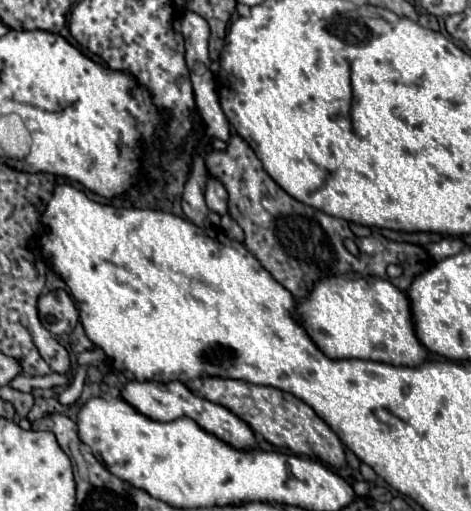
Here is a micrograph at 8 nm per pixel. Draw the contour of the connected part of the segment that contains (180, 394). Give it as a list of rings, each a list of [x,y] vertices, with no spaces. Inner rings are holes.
[[[126,381],[120,387],[120,397],[126,403],[130,403],[134,409],[138,409],[138,413],[142,413],[142,415],[146,415],[146,417],[150,417],[154,421],[174,421],[178,417],[190,417],[202,429],[206,429],[208,433],[216,435],[218,439],[226,441],[228,445],[232,445],[236,449],[252,449],[252,447],[256,447],[252,429],[240,417],[236,417],[232,411],[228,411],[222,405],[216,405],[216,403],[212,403],[208,399],[202,399],[202,397],[194,395],[182,381],[170,381],[170,383]]]

